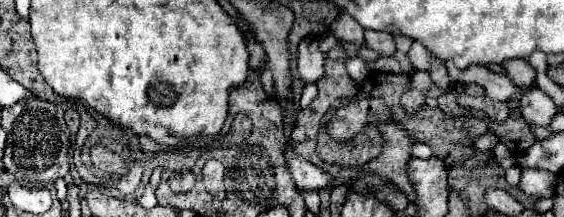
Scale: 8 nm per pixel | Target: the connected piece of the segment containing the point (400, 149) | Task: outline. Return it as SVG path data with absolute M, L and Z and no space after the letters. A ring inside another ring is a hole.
M397 129L395 133L383 133L383 139L385 139L385 143L383 143L379 157L369 161L363 167L363 171L375 173L383 181L397 185L407 195L407 199L413 201L415 195L413 195L413 189L409 187L409 179L407 179L407 161L411 159L409 149L415 141L401 129Z

